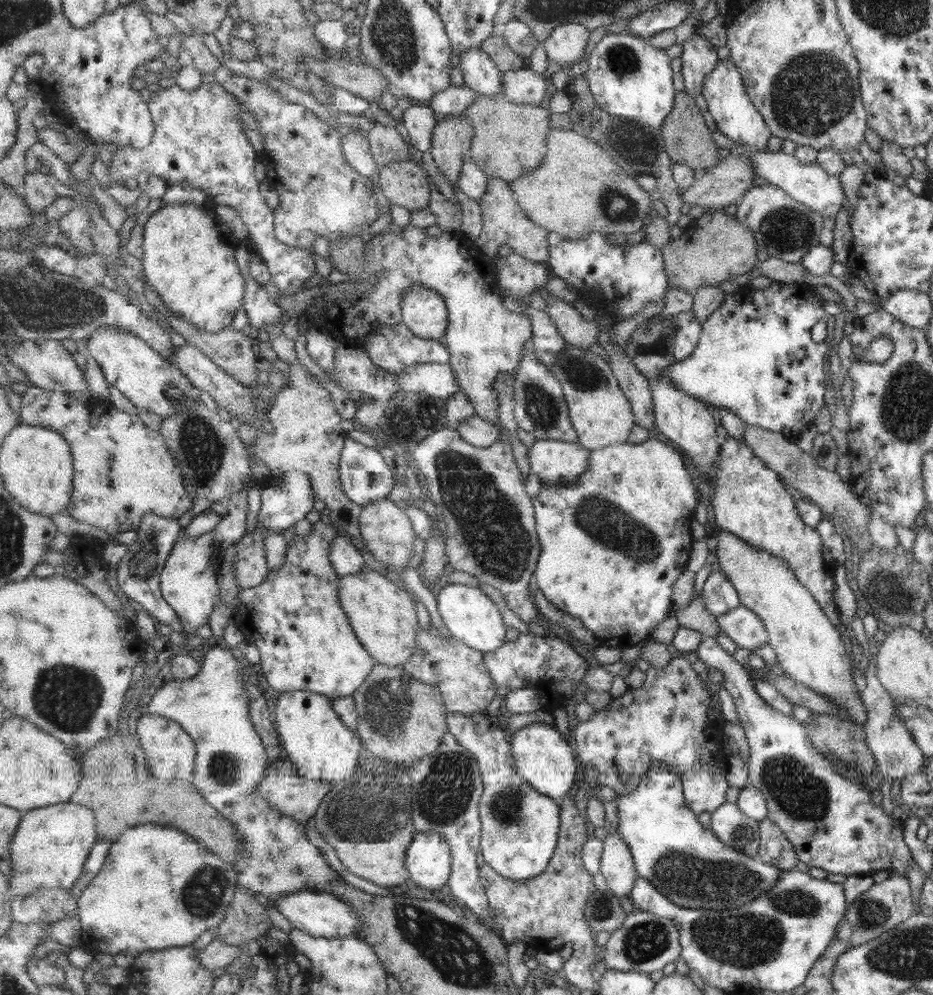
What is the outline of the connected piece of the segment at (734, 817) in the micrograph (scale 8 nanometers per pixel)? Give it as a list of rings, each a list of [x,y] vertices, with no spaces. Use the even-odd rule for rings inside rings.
[[[735,803],[718,806],[710,812],[708,829],[727,846],[747,856],[757,857],[761,845],[758,822],[745,816]]]

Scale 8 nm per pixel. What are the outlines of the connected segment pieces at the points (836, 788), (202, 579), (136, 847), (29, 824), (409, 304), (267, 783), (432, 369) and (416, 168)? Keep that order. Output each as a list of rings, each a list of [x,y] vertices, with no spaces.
[[[701,638],[697,654],[698,660],[707,670],[717,670],[723,678],[719,686],[731,695],[738,722],[747,739],[749,759],[746,767],[749,784],[763,796],[766,817],[784,834],[798,860],[804,862],[807,867],[815,866],[827,873],[845,876],[892,870],[895,876],[905,877],[911,856],[907,845],[902,841],[900,825],[896,825],[897,822],[883,811],[881,805],[871,803],[871,794],[857,782],[849,780],[847,775],[838,775],[831,770],[828,760],[820,757],[806,737],[801,724],[793,717],[785,716],[763,702],[761,696],[754,690],[754,680],[747,668],[739,666],[729,652],[719,647],[714,638]]]
[[[213,532],[202,534],[198,539],[179,537],[173,552],[167,559],[166,568],[161,576],[162,595],[174,607],[182,619],[187,635],[197,634],[200,626],[210,624],[211,613],[221,603],[219,597],[219,568],[223,549],[215,541]]]
[[[145,824],[134,826],[131,830],[126,830],[117,842],[112,843],[108,859],[103,868],[95,875],[95,878],[92,878],[89,886],[85,887],[82,895],[78,898],[78,915],[81,918],[83,928],[80,946],[91,952],[100,952],[100,955],[128,954],[136,958],[148,950],[163,950],[193,944],[203,932],[219,929],[225,920],[227,909],[230,908],[235,893],[239,889],[238,871],[234,869],[234,865],[225,862],[215,851],[197,842],[186,831],[182,831],[179,827],[169,827],[167,825]]]
[[[66,802],[23,812],[11,845],[13,872],[8,877],[8,881],[12,893],[15,897],[22,897],[39,889],[72,889],[83,876],[87,859],[98,839],[98,822],[94,810],[88,806]]]
[[[416,282],[402,304],[403,323],[413,334],[431,340],[445,340],[450,324],[446,300],[437,290]]]
[[[293,762],[290,772],[290,776],[267,776],[259,785],[259,795],[283,814],[296,818],[306,826],[333,784],[303,778],[297,774],[297,766]]]
[[[423,363],[408,366],[402,372],[390,372],[400,382],[400,390],[405,392],[427,393],[448,401],[461,391],[453,367],[441,363]]]
[[[417,159],[382,166],[378,179],[383,195],[390,203],[411,214],[430,208],[431,179]]]

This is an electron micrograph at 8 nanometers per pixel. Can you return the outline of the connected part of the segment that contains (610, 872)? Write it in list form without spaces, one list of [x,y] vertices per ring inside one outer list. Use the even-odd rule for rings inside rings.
[[[610,829],[604,840],[602,872],[609,890],[629,898],[638,880],[638,870],[630,846],[617,829]]]

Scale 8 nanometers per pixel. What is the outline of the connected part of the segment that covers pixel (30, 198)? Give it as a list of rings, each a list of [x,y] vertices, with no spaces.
[[[39,171],[28,173],[25,178],[24,200],[35,213],[43,212],[47,206],[59,197],[73,196],[72,188],[63,184],[55,176]]]

